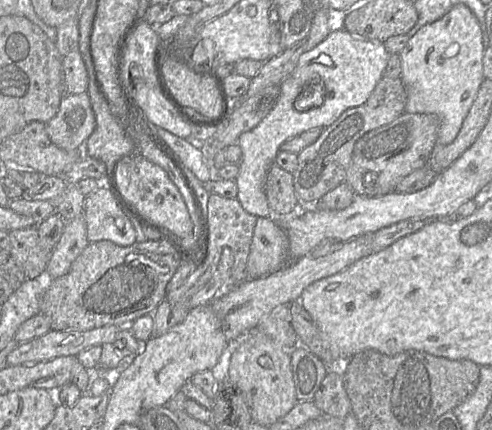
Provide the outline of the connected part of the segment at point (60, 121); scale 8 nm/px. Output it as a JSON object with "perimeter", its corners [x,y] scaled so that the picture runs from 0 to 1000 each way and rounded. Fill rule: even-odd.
{"perimeter":[[[177,214],[132,219],[116,265],[93,286],[104,328],[134,349],[169,344],[195,293]]]}

